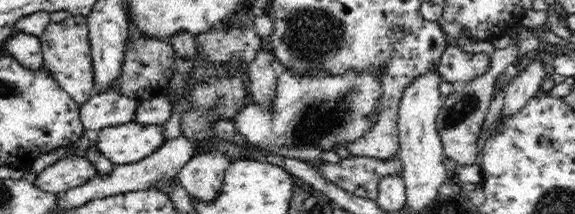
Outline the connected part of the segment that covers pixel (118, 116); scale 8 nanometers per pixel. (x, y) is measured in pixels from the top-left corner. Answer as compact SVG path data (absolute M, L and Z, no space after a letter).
M111 90L92 94L79 107L85 132L95 134L101 128L135 121L138 102L137 99Z

